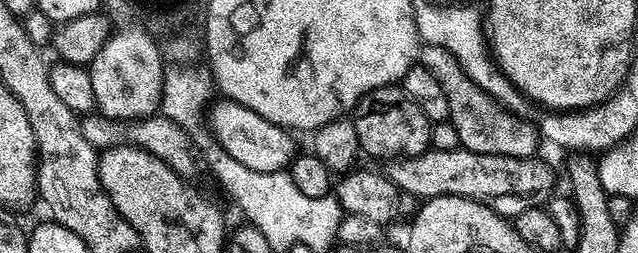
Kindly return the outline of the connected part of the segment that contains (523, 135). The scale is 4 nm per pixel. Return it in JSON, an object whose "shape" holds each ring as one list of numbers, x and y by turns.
{"shape":[[423,44,419,50,418,63,423,64,425,70,429,70,429,74,433,74,433,78,437,78,437,82,441,82,441,90,445,90,445,94,449,98,450,122,457,130,457,138,462,147,477,154,501,154,502,156,522,156,524,158,531,158,536,155,535,147,541,144,541,137,536,125,534,123,526,124,525,121,518,120,515,116,510,116,505,109,498,108,487,97,488,93,484,89,477,87,469,76,465,74,465,70,461,70,457,58,453,58,453,54,449,54,449,50,445,50,441,46]]}

